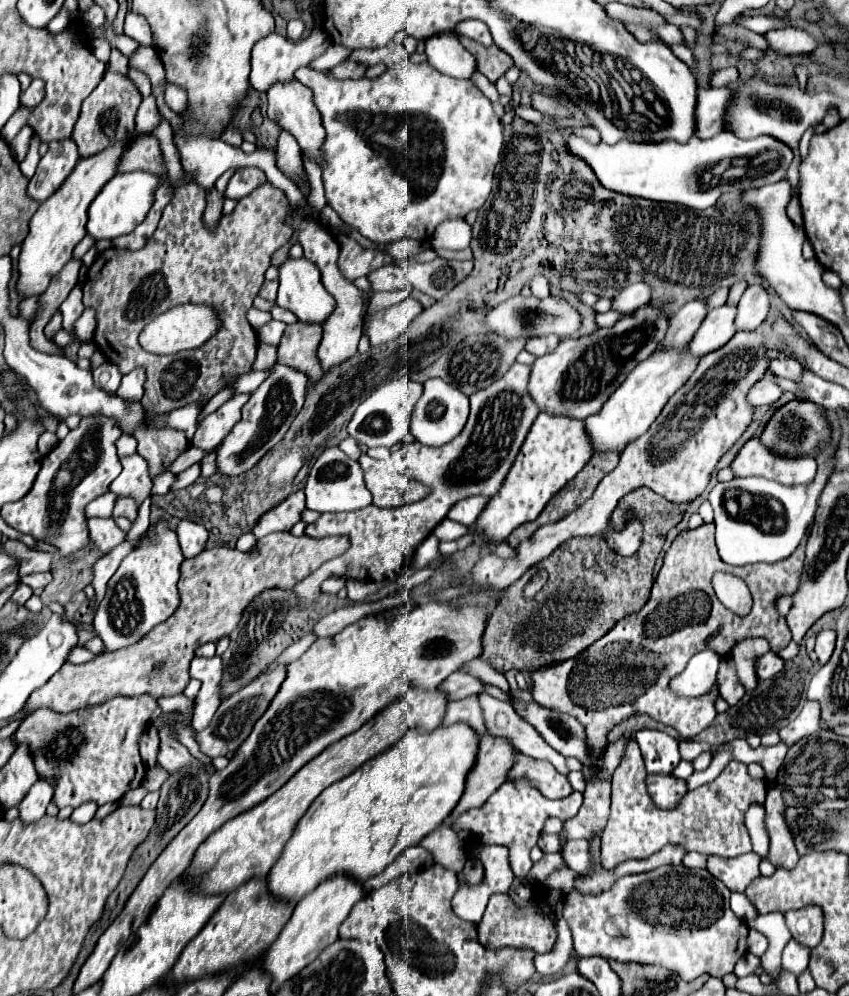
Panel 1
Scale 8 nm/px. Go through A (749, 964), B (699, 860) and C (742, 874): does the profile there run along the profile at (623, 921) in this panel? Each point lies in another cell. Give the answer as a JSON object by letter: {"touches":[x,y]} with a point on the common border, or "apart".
{"A":{"touches":[738,960]},"B":{"touches":[692,867]},"C":{"touches":[718,879]}}

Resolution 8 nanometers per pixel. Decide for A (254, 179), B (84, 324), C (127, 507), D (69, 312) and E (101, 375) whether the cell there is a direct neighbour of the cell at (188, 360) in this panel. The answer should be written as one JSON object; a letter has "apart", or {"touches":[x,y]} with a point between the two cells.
{"A":{"touches":[253,190]},"B":{"touches":[95,320]},"C":"apart","D":{"touches":[82,295]},"E":{"touches":[116,364]}}

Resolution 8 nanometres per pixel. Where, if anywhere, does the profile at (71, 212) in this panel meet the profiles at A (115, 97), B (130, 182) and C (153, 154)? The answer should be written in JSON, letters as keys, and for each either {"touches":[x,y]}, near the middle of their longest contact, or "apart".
{"A":{"touches":[119,140]},"B":{"touches":[92,201]},"C":{"touches":[125,147]}}

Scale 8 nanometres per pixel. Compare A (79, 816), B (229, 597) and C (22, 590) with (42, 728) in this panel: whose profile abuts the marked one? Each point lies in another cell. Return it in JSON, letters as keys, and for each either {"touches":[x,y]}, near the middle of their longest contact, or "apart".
{"A":{"touches":[86,801]},"B":{"touches":[93,705]},"C":"apart"}

